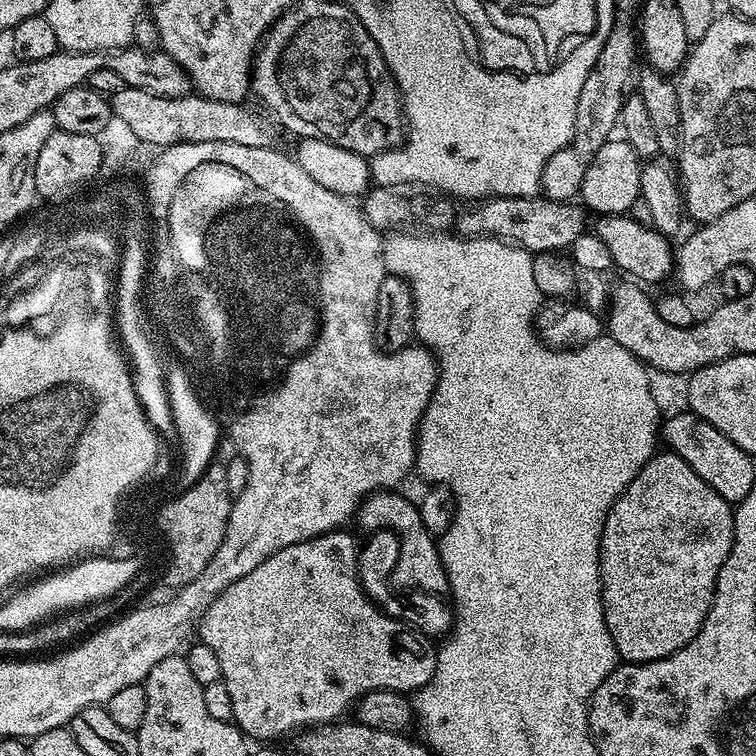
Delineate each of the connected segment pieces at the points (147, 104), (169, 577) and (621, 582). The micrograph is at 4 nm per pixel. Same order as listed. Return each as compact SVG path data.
M122 87L111 93L113 116L122 118L142 141L169 148L175 144L194 142L253 143L252 128L240 104L218 102L199 94L159 96L141 88Z
M221 439L216 447L215 462L210 463L203 473L204 482L196 491L190 492L183 500L178 500L163 511L163 526L167 528L168 537L171 537L175 559L172 559L172 571L163 574L162 580L168 583L172 590L185 588L190 582L194 582L194 578L198 578L198 574L206 570L210 558L218 554L218 546L222 546L233 502L226 486L226 464L235 455L237 450L234 441Z
M671 450L657 451L656 455L650 458L650 462L646 462L646 466L642 466L642 470L634 478L634 482L630 482L627 490L614 502L614 506L606 518L606 526L602 530L602 538L600 539L600 593L604 599L604 617L621 661L645 664L648 660L657 660L663 656L674 654L696 637L698 630L708 617L708 611L712 609L712 597L716 594L718 570L722 570L722 562L726 562L733 542L733 505L724 500L722 494L715 492L706 481L698 478L698 474L694 474L694 470L690 470L690 466L685 460L678 458L676 452Z

